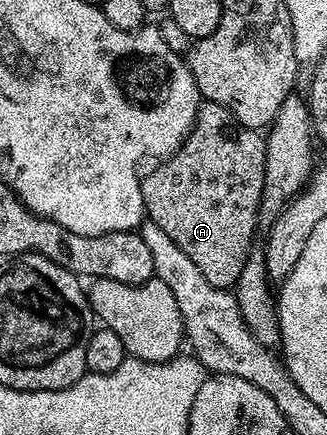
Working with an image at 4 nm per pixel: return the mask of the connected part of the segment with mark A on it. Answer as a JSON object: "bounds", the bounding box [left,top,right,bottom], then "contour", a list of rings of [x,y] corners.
{"bounds":[141,100,265,290],"contour":[[[202,100],[201,106],[197,109],[197,121],[193,124],[193,130],[185,138],[185,142],[177,148],[177,152],[173,156],[164,158],[158,165],[161,165],[158,169],[153,169],[149,174],[144,174],[141,177],[141,194],[143,195],[148,220],[153,221],[159,227],[163,227],[163,231],[167,231],[167,235],[171,239],[175,239],[175,243],[179,243],[179,248],[193,260],[195,267],[199,267],[199,271],[203,271],[207,283],[211,283],[220,289],[232,290],[237,284],[250,253],[254,252],[255,249],[253,232],[259,229],[261,196],[263,195],[263,183],[265,182],[265,137],[258,130],[248,129],[240,125],[231,115],[231,111],[219,107],[219,103]]]}

